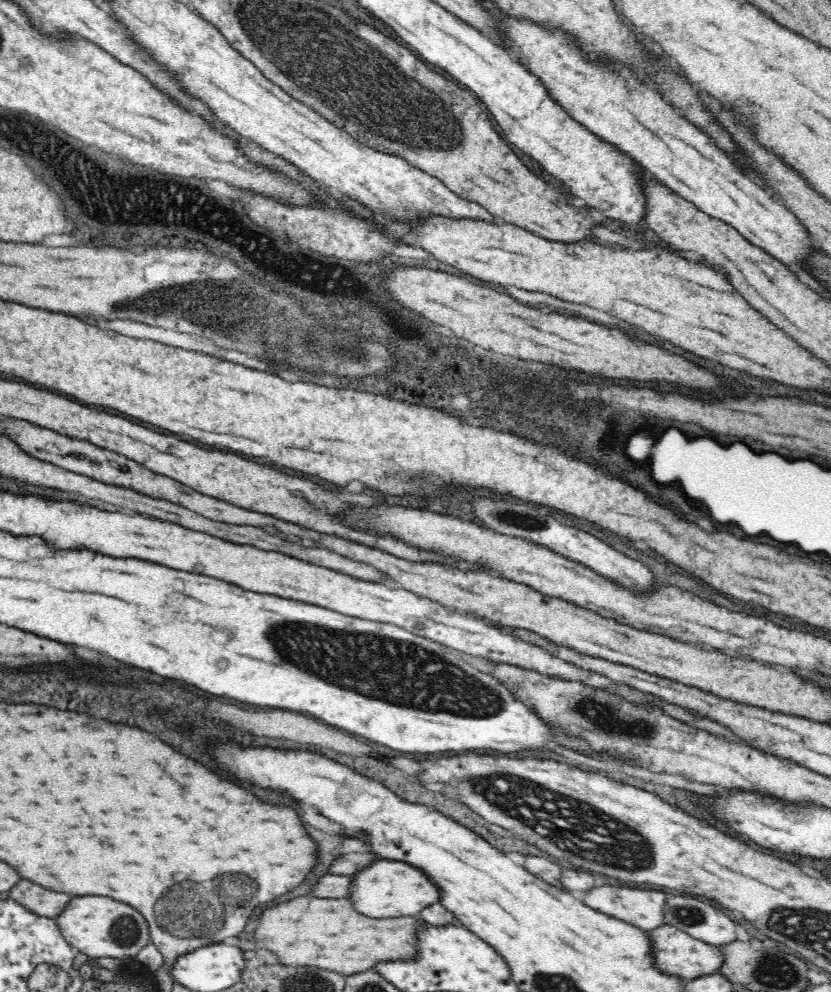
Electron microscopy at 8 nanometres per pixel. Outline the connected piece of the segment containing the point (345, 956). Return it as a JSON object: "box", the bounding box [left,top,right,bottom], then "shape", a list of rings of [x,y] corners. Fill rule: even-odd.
{"box":[252,896,420,976],"shape":[[[302,896],[288,902],[280,902],[272,908],[262,910],[260,924],[256,926],[252,937],[260,945],[278,956],[284,966],[306,966],[312,969],[324,968],[343,976],[372,969],[381,960],[410,960],[416,956],[416,930],[420,928],[420,917],[370,918],[354,910],[350,900],[332,900],[332,898],[314,898]]]}

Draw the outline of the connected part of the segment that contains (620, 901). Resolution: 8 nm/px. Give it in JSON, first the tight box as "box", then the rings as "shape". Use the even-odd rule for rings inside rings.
{"box":[579,886,666,930],"shape":[[[598,886],[579,896],[586,906],[618,920],[630,922],[642,930],[654,930],[664,924],[666,894],[662,892]]]}

